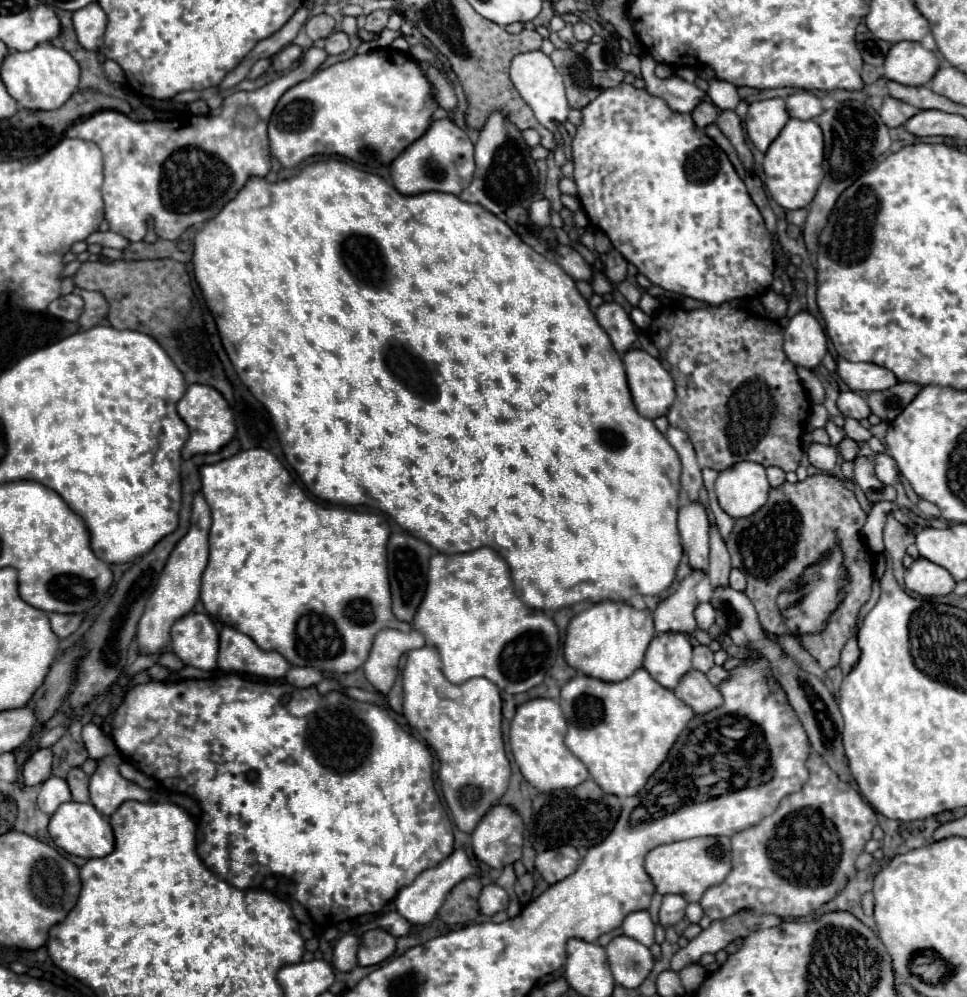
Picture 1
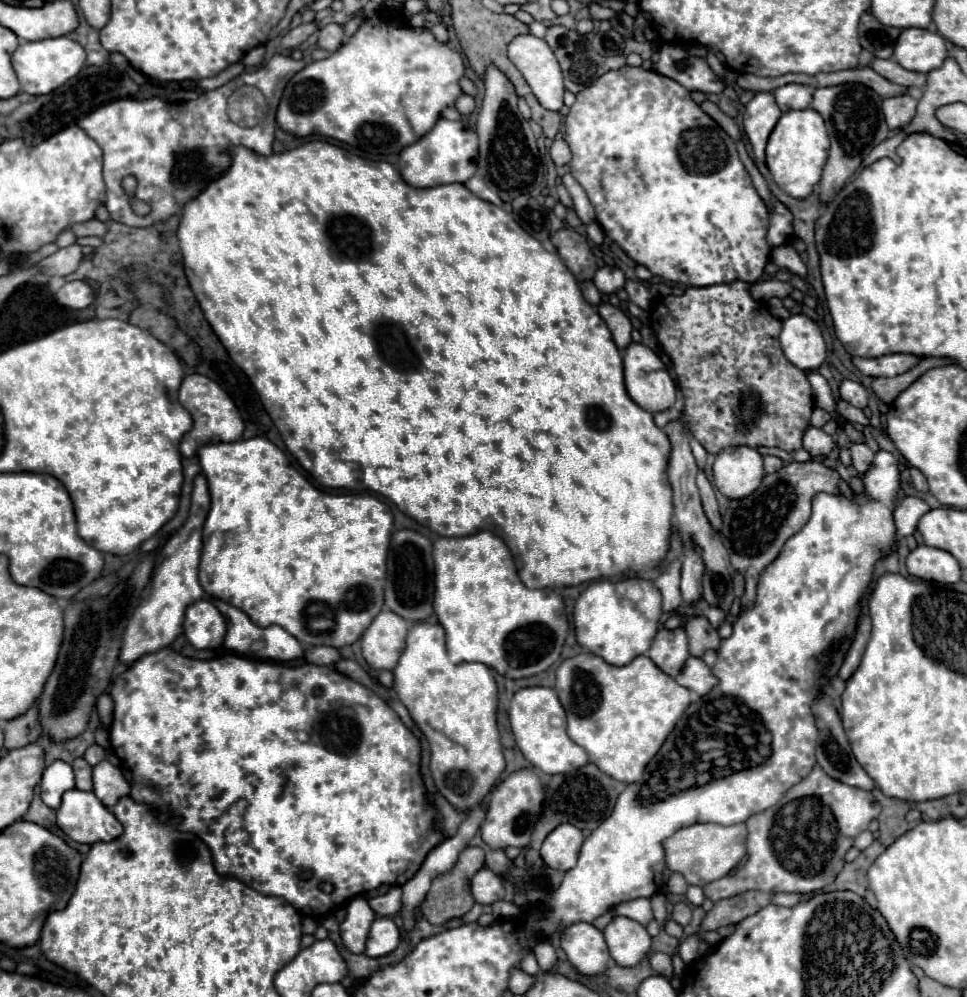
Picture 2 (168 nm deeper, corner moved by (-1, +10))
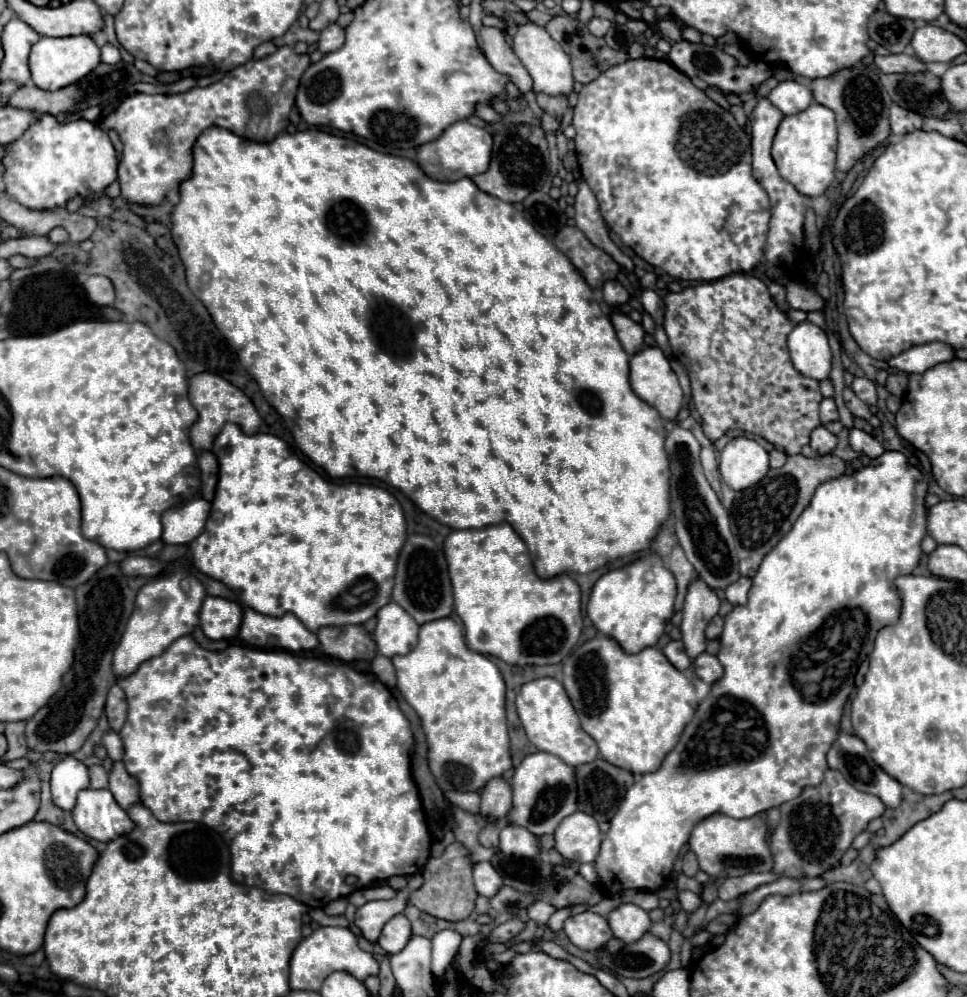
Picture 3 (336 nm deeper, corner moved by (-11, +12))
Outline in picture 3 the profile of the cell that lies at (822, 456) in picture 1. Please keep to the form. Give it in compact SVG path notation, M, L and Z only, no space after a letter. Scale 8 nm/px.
M819 426L811 432L809 446L819 454L829 454L837 446L837 436L833 436L825 426Z

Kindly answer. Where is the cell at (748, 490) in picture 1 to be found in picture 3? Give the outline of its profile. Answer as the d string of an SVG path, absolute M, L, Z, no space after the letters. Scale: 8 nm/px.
M733 438L721 450L719 472L727 486L745 490L757 484L769 470L767 450L753 438Z

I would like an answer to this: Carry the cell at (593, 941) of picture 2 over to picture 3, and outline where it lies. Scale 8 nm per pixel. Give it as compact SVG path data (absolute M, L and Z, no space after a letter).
M591 910L569 916L563 924L563 930L567 938L581 950L597 950L613 938L607 920L601 914L595 914Z

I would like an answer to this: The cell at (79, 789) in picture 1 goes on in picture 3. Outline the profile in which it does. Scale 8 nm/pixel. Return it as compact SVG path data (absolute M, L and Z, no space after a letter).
M89 766L91 788L107 788L107 772L103 766Z

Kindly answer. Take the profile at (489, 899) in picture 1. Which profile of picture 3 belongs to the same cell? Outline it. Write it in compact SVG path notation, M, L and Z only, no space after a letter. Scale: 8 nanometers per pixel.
M477 862L473 866L473 882L475 882L475 890L481 896L495 896L497 890L503 886L501 876L497 874L497 870L489 864L489 862Z

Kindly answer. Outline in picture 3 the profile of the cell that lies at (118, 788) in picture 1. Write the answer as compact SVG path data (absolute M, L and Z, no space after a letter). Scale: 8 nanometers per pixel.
M115 762L113 766L113 772L109 774L109 790L113 792L117 804L125 810L139 802L139 784L133 776L129 776L123 762Z

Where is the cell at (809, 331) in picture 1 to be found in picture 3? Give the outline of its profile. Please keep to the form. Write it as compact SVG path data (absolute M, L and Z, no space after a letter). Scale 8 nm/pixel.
M801 322L789 334L789 354L797 372L813 380L825 380L831 372L831 348L827 334L811 324Z

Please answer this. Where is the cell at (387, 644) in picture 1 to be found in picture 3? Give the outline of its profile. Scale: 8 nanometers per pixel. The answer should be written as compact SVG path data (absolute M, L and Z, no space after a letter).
M385 604L381 612L377 612L377 626L373 638L377 642L379 654L391 658L395 654L407 654L417 646L419 624L399 606Z

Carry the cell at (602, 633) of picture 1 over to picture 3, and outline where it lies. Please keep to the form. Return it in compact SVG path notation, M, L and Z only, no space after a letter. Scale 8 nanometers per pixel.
M649 554L623 568L603 574L589 596L587 614L595 628L615 638L625 652L641 652L647 646L655 646L665 632L665 622L673 616L677 586L675 576L663 564L659 554Z

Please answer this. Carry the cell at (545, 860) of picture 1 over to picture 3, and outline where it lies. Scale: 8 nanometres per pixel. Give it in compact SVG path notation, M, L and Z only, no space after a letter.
M585 812L567 816L555 830L555 850L567 860L595 862L603 834L597 820Z

